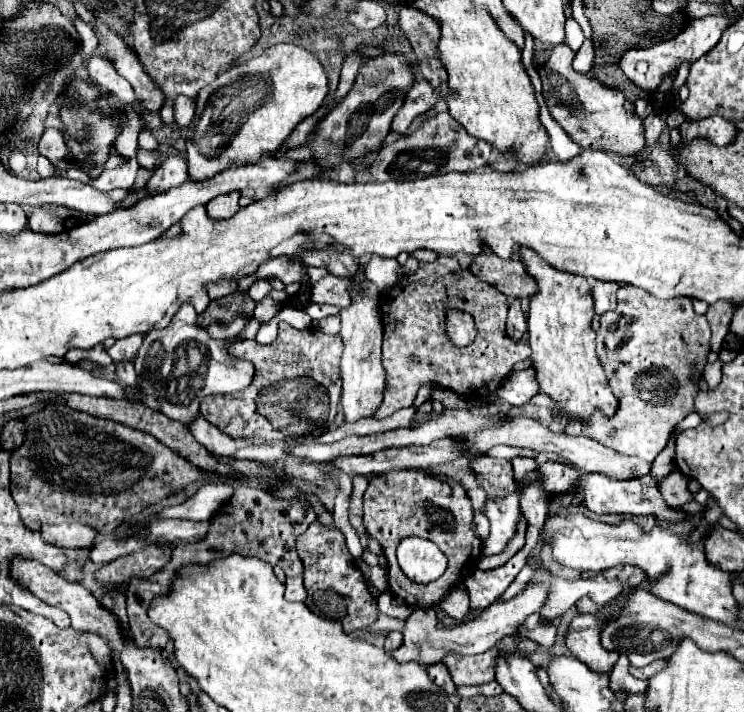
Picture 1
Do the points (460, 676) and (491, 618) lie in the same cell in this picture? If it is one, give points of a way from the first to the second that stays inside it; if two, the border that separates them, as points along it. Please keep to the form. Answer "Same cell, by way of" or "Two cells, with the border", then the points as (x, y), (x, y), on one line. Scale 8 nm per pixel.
Two cells, with the border (442, 662), (443, 658), (450, 651), (461, 653), (462, 655), (479, 655), (495, 647), (496, 643), (500, 642), (500, 639), (513, 636)

